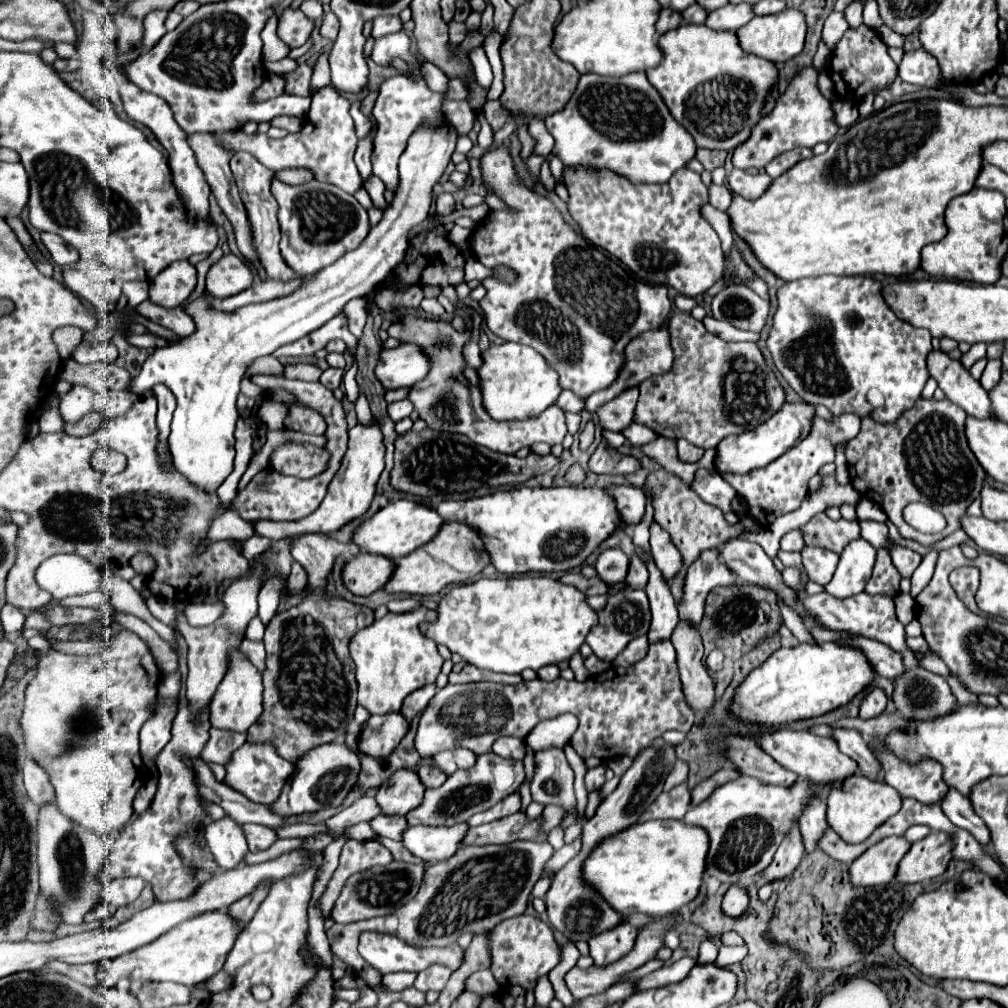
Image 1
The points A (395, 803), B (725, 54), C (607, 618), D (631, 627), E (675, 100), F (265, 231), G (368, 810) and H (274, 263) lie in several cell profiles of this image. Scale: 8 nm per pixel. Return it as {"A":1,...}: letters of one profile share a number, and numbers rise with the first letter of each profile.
{"A":1,"B":2,"C":3,"D":3,"E":2,"F":4,"G":5,"H":4}

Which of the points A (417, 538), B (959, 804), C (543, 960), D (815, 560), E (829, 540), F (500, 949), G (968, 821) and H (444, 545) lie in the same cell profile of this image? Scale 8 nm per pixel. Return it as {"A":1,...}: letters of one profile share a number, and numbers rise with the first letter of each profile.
{"A":1,"B":2,"C":3,"D":4,"E":5,"F":3,"G":2,"H":6}

